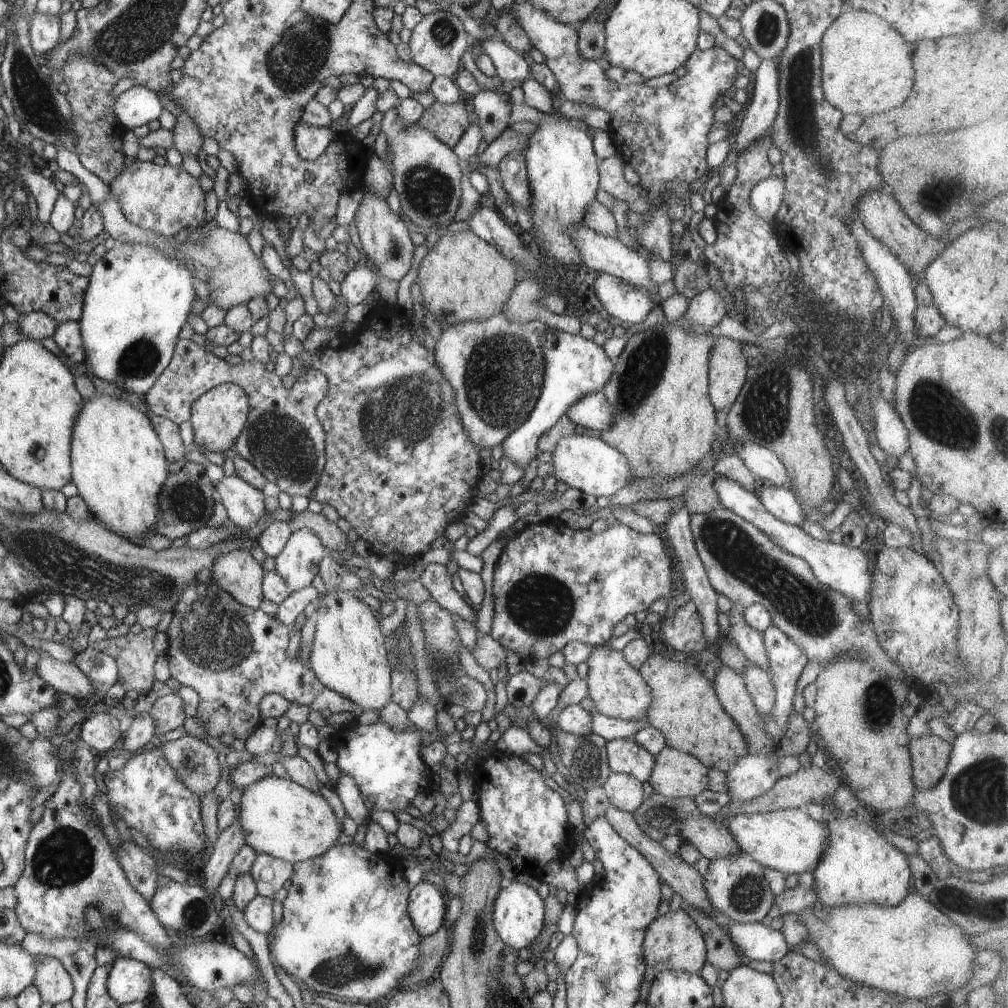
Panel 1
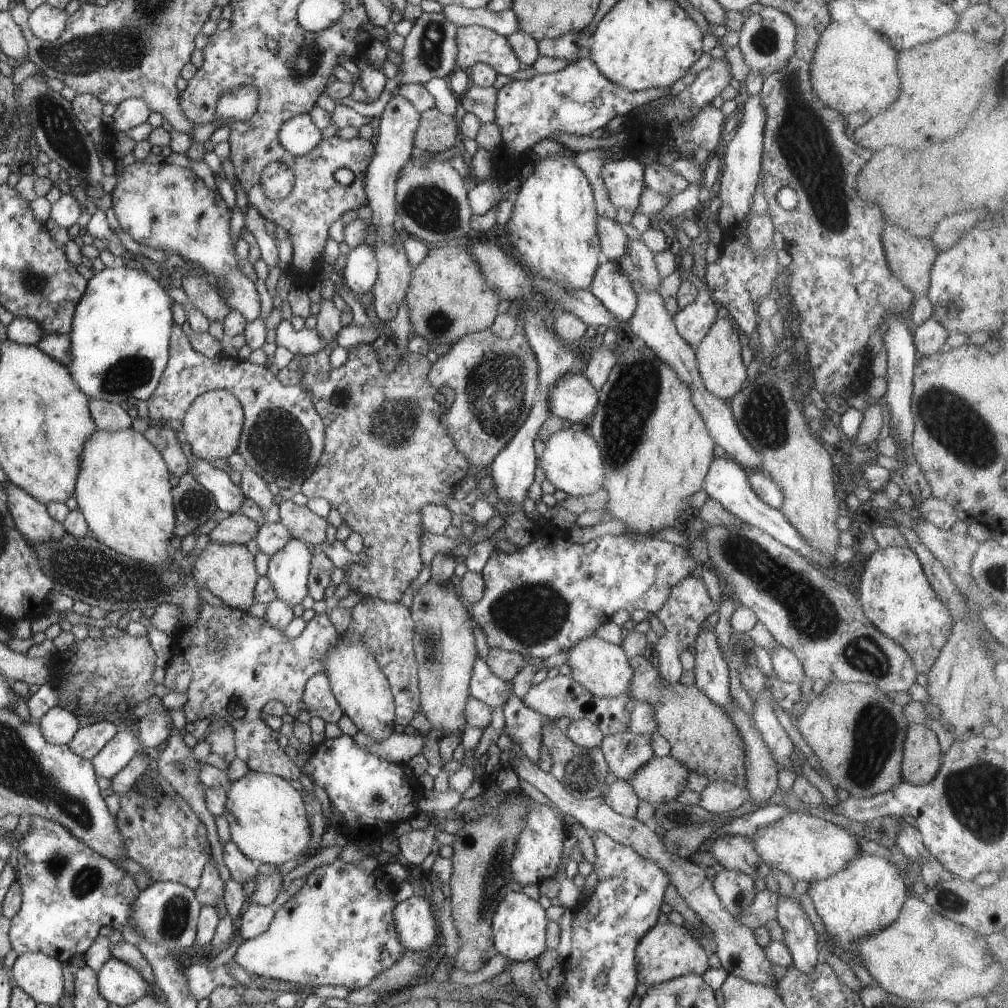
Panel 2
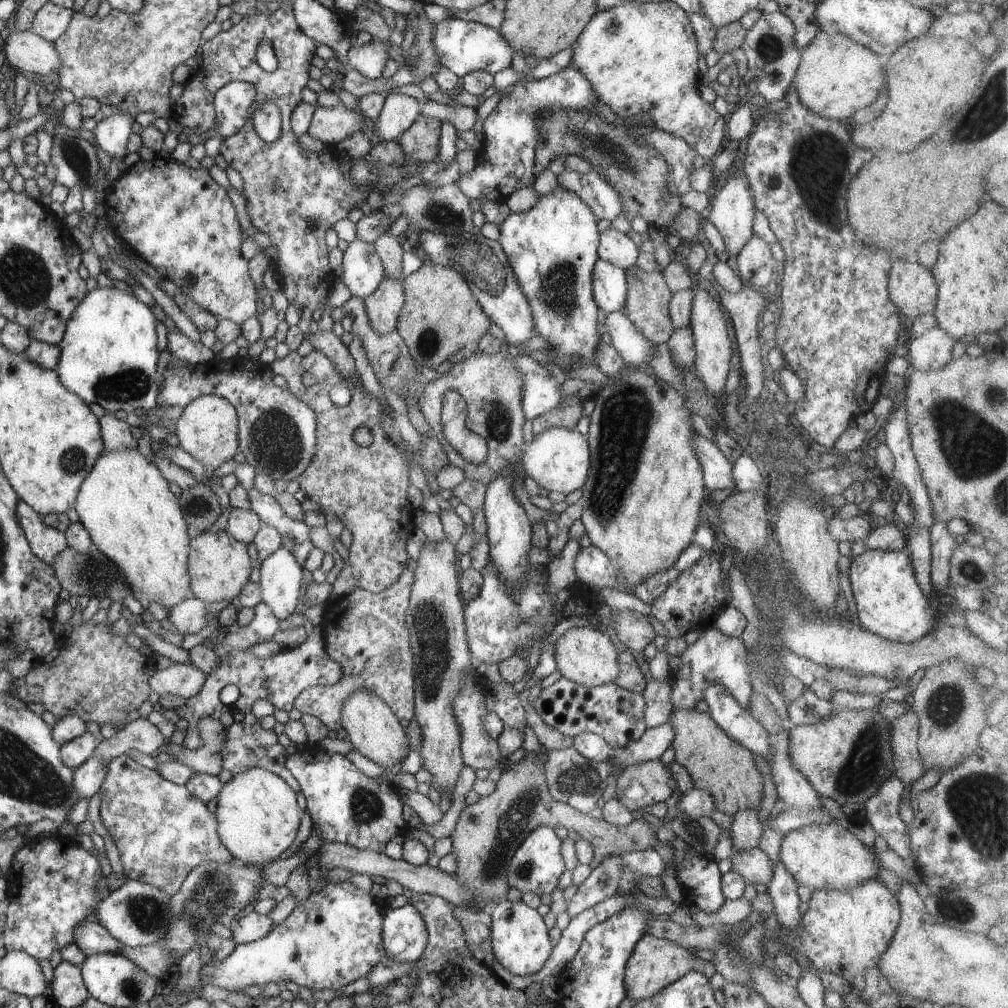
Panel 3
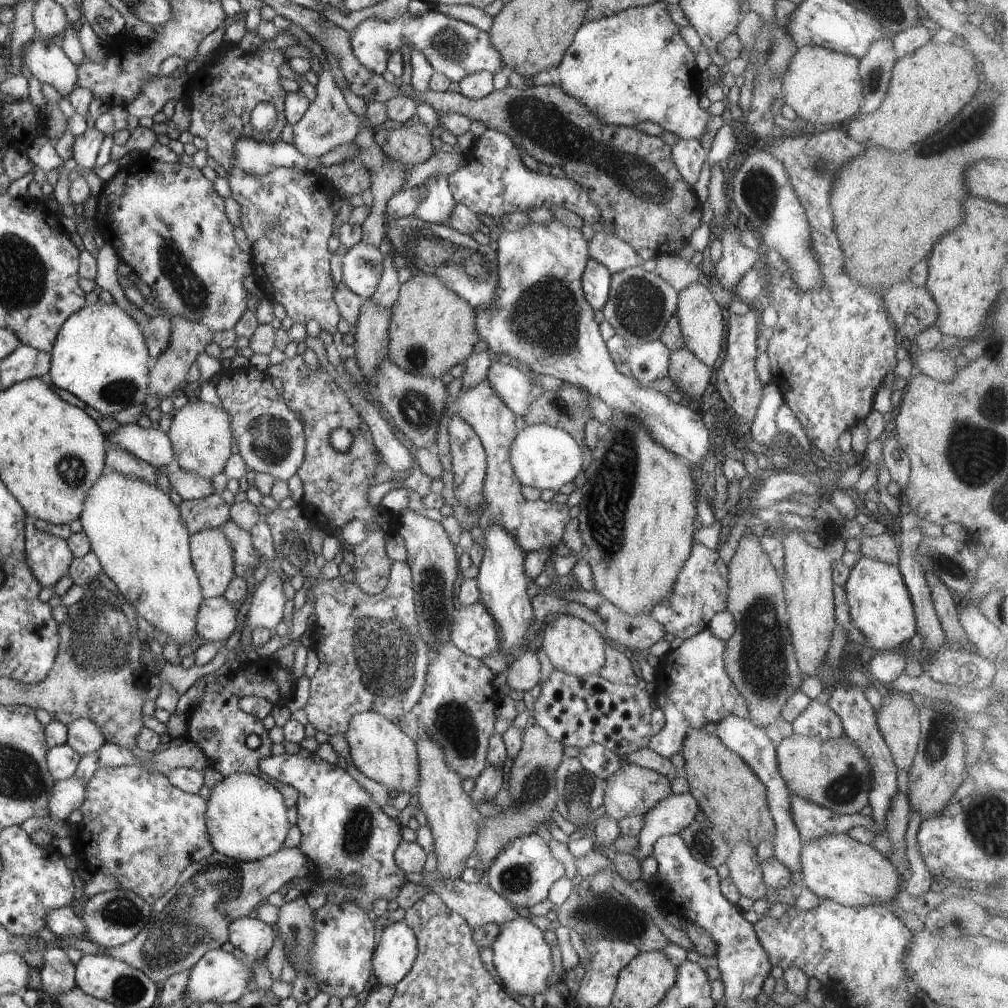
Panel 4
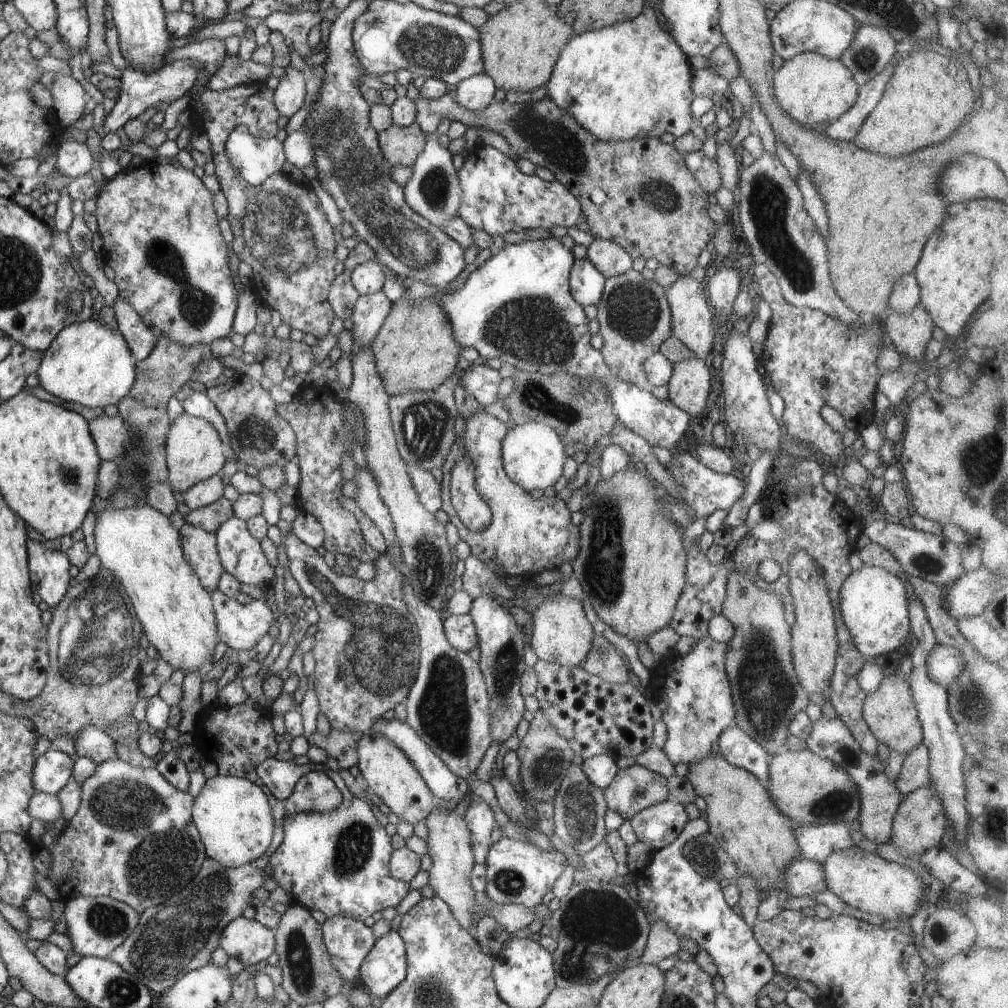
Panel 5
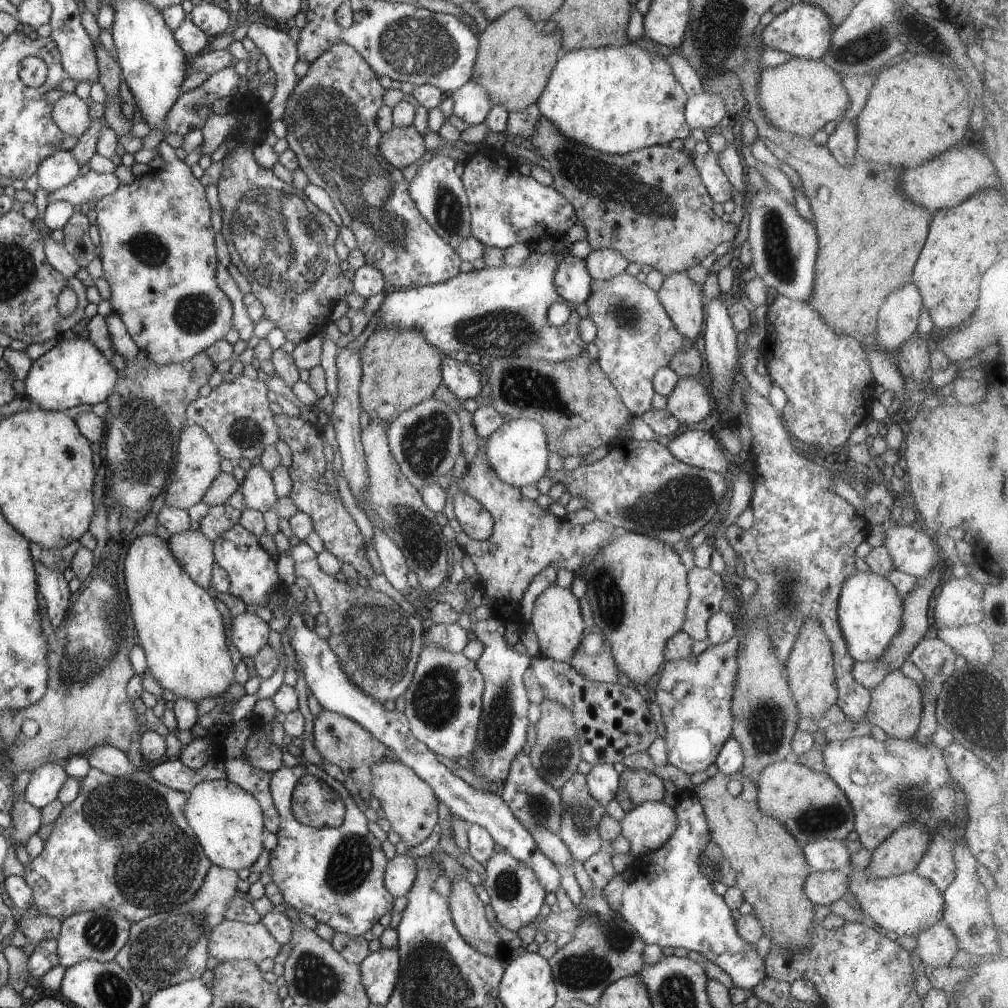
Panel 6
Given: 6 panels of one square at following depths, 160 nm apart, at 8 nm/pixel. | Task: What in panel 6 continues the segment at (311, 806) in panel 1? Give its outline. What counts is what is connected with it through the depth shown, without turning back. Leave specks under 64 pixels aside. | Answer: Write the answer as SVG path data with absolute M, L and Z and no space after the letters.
M226 779L199 782L187 795L183 809L204 854L213 865L238 871L257 862L266 833L259 802L236 783Z

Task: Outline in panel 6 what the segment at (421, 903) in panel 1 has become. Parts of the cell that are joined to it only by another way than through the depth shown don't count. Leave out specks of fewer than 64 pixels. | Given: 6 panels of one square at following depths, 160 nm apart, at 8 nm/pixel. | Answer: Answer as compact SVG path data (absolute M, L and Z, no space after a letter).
M396 948L376 950L359 964L361 983L369 1001L384 1006L394 992L400 970L400 959Z

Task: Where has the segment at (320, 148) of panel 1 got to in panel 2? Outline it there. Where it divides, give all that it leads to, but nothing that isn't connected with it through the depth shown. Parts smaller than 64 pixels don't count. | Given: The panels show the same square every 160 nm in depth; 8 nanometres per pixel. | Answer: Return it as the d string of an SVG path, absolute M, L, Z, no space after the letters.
M308 113L293 116L283 122L278 134L280 144L293 155L315 154L326 144L321 130Z

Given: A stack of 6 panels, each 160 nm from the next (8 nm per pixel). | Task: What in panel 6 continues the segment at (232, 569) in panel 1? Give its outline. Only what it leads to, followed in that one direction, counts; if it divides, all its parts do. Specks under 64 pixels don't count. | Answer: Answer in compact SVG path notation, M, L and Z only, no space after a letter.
M188 530L172 535L167 543L179 565L191 575L195 583L208 589L215 563L213 542L201 531Z

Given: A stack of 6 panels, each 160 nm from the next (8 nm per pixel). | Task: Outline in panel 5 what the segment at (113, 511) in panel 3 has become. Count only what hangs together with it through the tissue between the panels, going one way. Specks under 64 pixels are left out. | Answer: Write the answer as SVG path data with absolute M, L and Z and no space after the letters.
M146 501L141 507L124 510L114 510L108 504L96 518L95 554L99 556L101 565L111 570L125 588L131 614L136 613L136 618L140 619L144 634L156 648L159 658L168 662L174 671L184 671L186 675L190 671L198 671L206 662L213 664L214 648L220 640L211 592L202 586L194 568L187 561L179 530L172 526L169 517L154 510Z

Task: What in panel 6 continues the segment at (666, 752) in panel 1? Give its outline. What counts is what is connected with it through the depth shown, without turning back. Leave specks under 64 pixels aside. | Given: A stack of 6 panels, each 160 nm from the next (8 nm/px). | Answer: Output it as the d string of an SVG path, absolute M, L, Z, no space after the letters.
M624 769L619 774L619 792L615 800L624 811L629 811L646 801L662 801L664 793L662 779L654 771Z

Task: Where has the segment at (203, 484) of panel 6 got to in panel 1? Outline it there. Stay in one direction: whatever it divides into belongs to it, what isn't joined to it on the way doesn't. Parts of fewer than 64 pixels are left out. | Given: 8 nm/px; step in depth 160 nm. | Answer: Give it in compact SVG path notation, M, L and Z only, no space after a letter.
M222 383L208 392L205 392L197 398L191 406L191 417L189 418L192 423L192 428L194 432L194 439L192 446L204 448L204 450L209 450L210 452L226 452L234 448L234 443L236 439L242 434L244 426L246 426L246 421L249 417L249 400L247 394L243 388L232 383Z

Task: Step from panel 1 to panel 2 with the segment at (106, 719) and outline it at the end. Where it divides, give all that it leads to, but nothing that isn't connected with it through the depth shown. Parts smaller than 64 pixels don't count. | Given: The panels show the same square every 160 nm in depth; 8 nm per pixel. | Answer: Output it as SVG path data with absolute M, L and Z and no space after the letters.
M104 720L94 725L80 727L67 745L83 759L91 760L104 746L112 744L116 732L118 728Z

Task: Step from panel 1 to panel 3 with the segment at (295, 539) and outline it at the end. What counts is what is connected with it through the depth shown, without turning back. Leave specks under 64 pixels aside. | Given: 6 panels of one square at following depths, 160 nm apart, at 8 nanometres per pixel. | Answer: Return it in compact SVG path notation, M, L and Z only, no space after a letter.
M281 547L262 562L259 586L262 602L270 606L278 620L288 619L300 600L303 567L286 548Z

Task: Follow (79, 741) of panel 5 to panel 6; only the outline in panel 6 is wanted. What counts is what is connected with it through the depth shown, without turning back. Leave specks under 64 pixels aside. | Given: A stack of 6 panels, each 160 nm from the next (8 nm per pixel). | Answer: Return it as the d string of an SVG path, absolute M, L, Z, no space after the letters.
M96 745L92 747L92 754L86 758L91 768L95 768L116 778L128 777L138 771L126 753L118 747L110 745Z

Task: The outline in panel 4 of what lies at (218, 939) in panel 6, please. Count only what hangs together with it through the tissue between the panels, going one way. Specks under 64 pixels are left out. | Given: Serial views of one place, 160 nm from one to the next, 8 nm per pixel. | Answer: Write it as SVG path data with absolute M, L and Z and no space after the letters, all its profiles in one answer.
M242 917L229 924L228 940L252 959L264 959L276 938L273 926L258 918Z

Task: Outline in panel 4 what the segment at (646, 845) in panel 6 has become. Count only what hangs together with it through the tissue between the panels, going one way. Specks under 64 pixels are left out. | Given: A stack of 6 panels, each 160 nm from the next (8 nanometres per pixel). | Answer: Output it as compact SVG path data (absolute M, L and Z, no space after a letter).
M692 793L675 795L661 800L643 815L644 824L637 834L639 847L638 860L653 854L653 846L662 836L679 835L682 830L690 826L696 818L699 804Z

